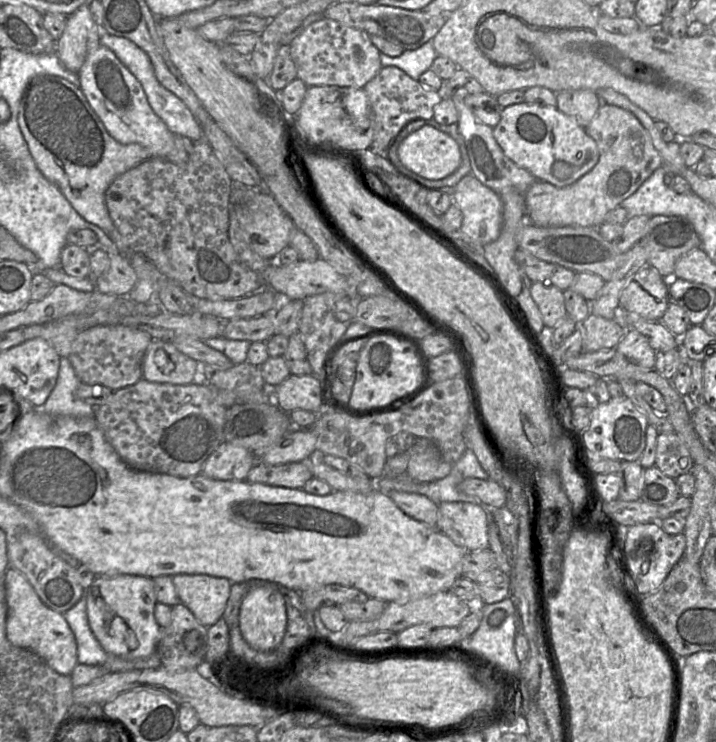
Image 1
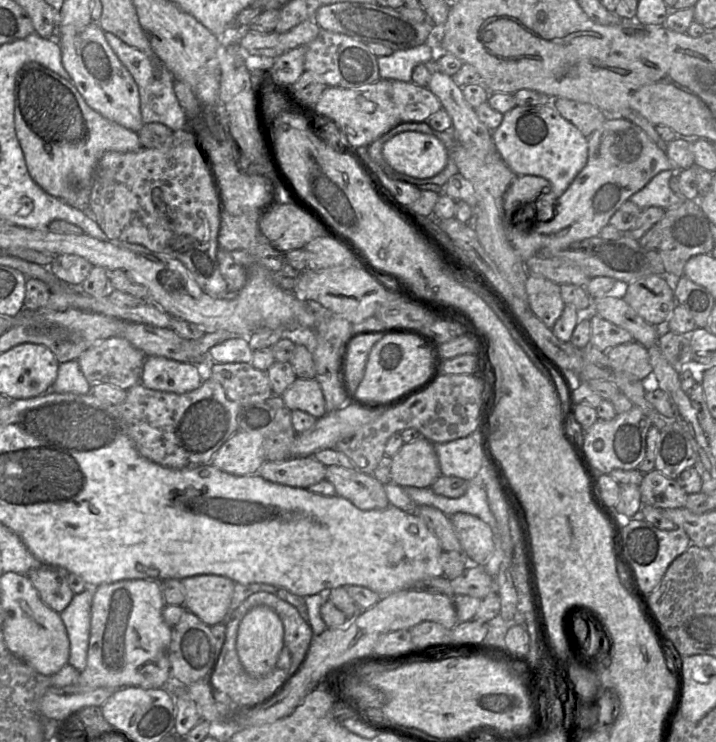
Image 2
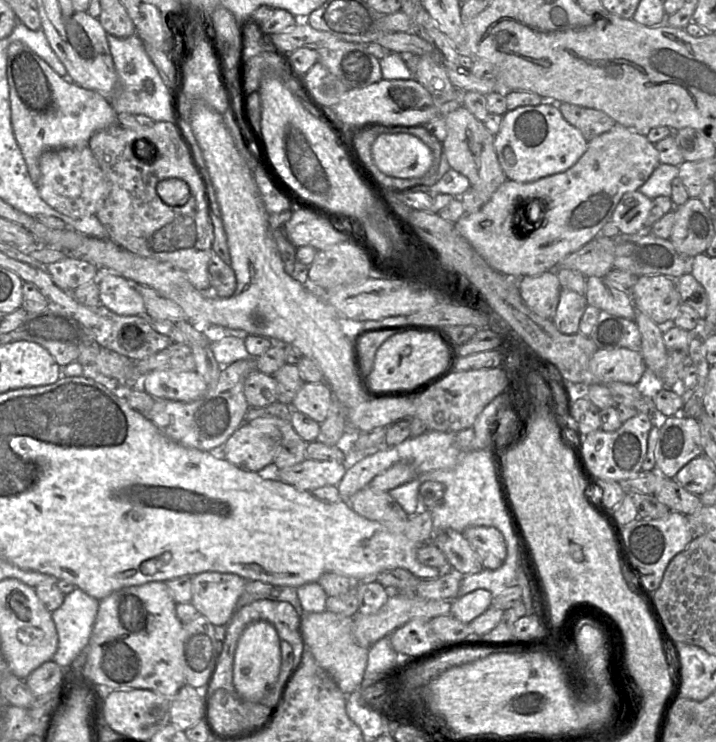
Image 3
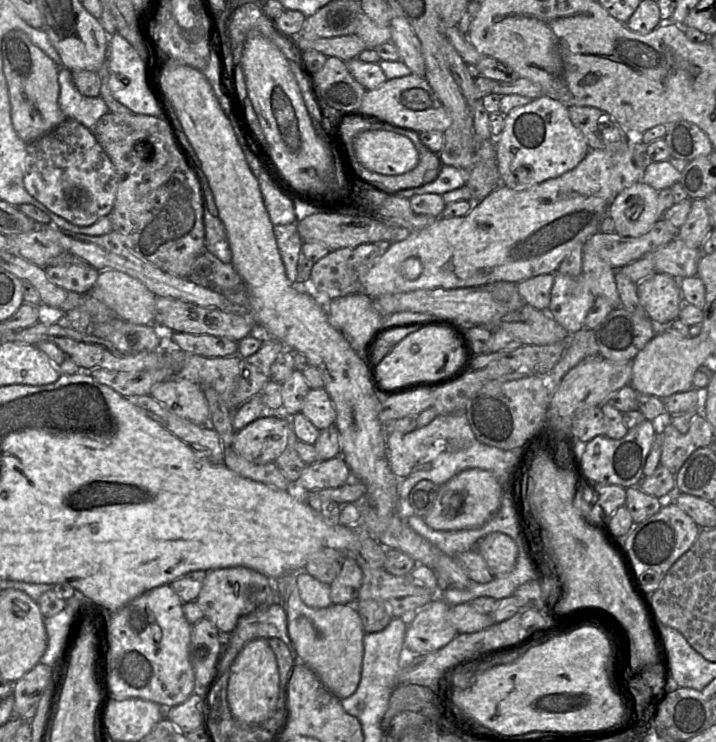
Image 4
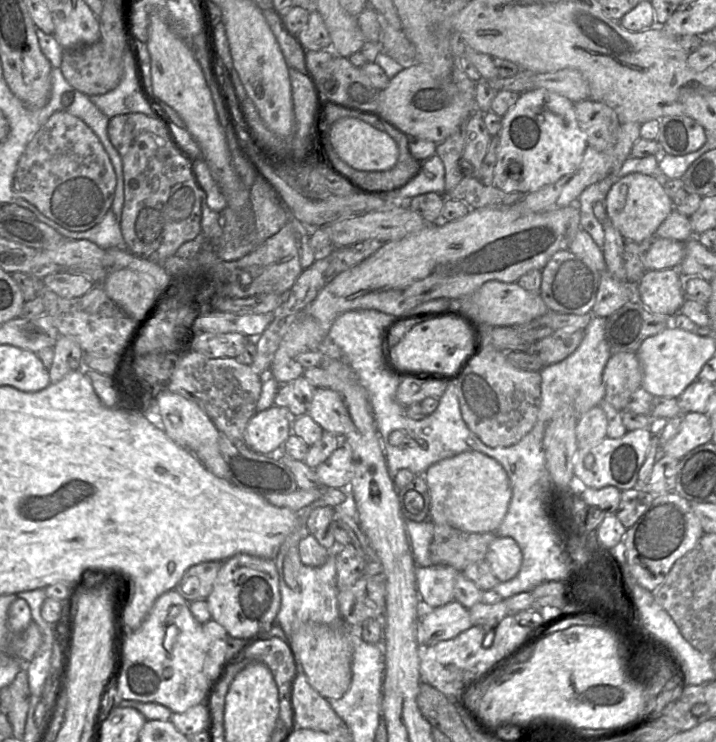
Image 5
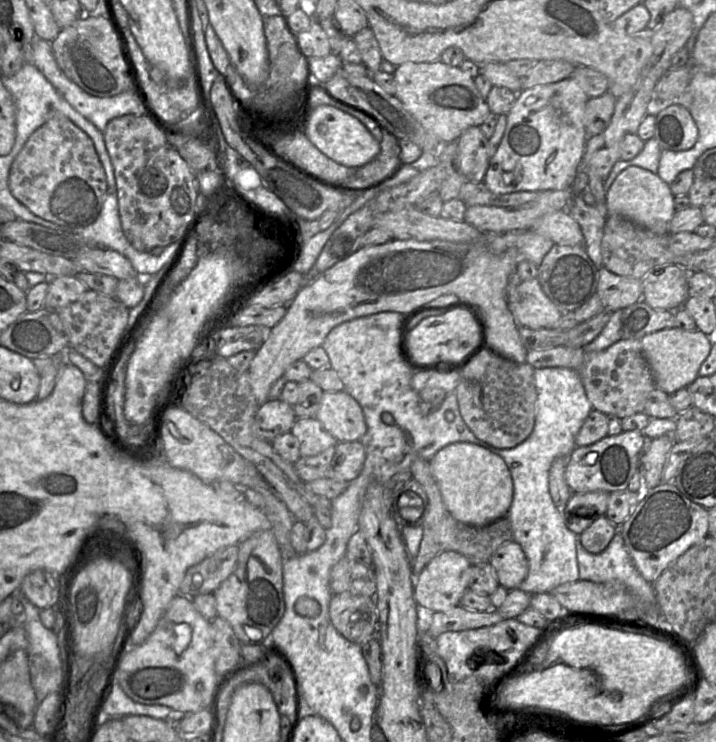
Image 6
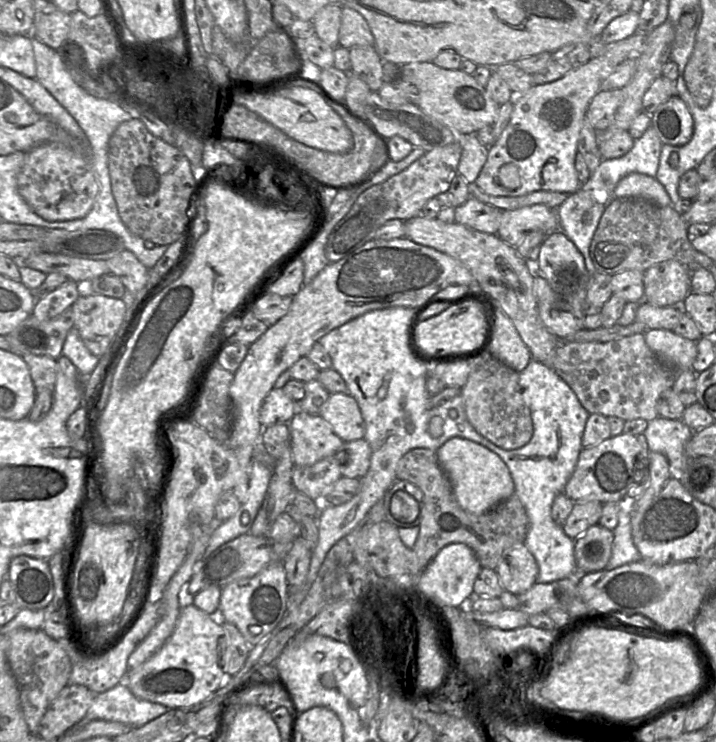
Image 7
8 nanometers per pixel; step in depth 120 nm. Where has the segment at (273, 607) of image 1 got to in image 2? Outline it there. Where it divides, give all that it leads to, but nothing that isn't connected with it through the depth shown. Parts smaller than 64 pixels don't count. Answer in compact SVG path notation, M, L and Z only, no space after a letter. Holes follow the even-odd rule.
M257 606L244 616L238 628L236 649L239 660L249 675L264 677L269 674L275 668L283 647L283 623L273 609L267 606Z

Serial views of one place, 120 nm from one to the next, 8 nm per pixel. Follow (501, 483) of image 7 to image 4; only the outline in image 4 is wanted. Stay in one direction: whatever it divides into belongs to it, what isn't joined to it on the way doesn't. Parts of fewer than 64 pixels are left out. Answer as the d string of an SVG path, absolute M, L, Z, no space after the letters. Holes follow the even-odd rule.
M470 468L461 471L439 486L433 507L423 519L433 530L478 528L497 513L501 502L502 487L496 477L487 470Z

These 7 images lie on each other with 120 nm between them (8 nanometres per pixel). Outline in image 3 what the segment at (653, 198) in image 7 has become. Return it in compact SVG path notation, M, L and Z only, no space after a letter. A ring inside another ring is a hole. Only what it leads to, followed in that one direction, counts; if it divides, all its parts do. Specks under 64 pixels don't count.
M640 191L625 193L618 202L611 221L620 234L636 234L645 230L645 222L651 210L652 199Z

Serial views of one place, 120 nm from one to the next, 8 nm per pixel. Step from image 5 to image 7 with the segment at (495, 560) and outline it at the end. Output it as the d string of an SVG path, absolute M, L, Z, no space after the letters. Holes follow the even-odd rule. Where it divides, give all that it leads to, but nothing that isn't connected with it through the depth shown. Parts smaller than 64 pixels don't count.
M524 544L507 549L495 569L502 587L514 595L529 590L538 575L538 565Z

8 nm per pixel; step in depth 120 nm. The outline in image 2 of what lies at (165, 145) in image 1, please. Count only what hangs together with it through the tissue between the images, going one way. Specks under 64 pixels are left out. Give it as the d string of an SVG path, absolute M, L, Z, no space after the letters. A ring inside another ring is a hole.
M91 22L75 35L56 36L62 64L86 103L104 118L138 133L144 125L136 82L109 46L105 32Z

